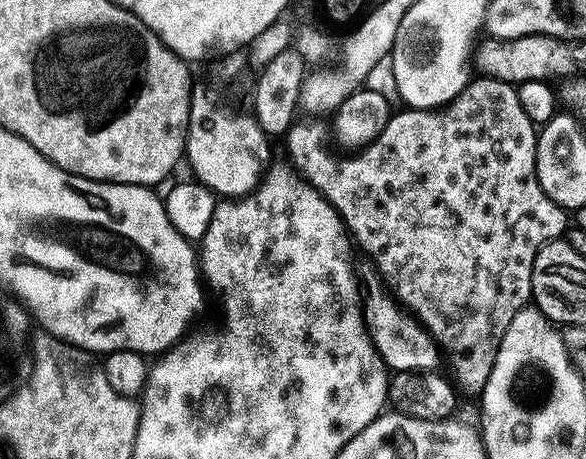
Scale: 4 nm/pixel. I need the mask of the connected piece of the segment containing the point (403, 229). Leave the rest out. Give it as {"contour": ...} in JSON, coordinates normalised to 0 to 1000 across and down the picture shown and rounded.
{"contour":[[[816,166],[797,179],[794,192],[773,218],[746,240],[686,235],[681,248],[679,242],[667,246],[645,298],[609,342],[597,340],[592,353],[584,353],[578,362],[575,349],[567,338],[556,336],[555,322],[549,320],[549,283],[543,275],[502,270],[488,285],[485,307],[488,307],[488,327],[495,333],[493,351],[514,375],[524,397],[532,399],[572,449],[609,542],[613,536],[638,569],[647,601],[659,612],[657,630],[671,643],[683,669],[691,671],[712,695],[722,721],[732,730],[751,765],[758,789],[761,780],[763,793],[768,795],[766,821],[773,839],[790,861],[792,856],[821,861],[823,847],[833,837],[833,819],[840,819],[840,793],[846,793],[850,760],[860,741],[860,723],[867,723],[867,706],[874,706],[881,680],[892,675],[906,656],[908,584],[922,540],[933,527],[957,521],[969,499],[968,460],[949,447],[928,418],[928,410],[922,410],[911,338],[918,320],[915,272],[887,231],[882,185],[875,179]]]}

